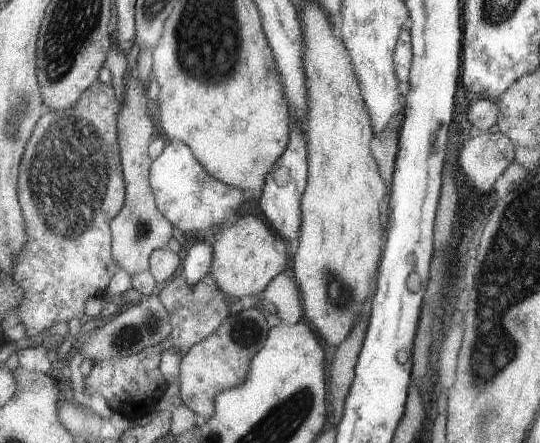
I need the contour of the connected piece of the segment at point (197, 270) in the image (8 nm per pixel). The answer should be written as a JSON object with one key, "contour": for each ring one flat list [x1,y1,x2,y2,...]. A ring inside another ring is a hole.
{"contour":[[212,240,188,244,182,272,189,282,193,284,199,282,212,270,213,257,214,246]]}

